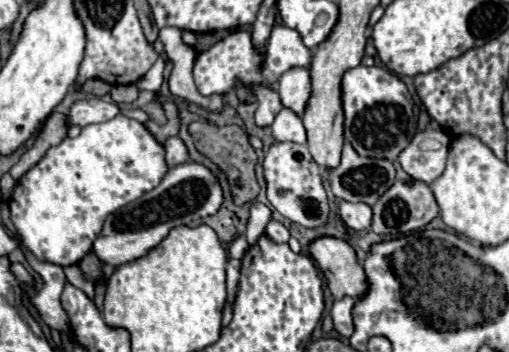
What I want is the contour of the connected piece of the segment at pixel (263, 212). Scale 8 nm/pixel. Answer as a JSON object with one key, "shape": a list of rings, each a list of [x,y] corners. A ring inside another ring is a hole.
{"shape":[[[254,201],[252,207],[250,207],[250,223],[248,223],[248,229],[246,229],[246,241],[248,241],[248,245],[254,245],[258,241],[258,237],[262,235],[262,231],[264,231],[264,227],[266,227],[268,221],[270,221],[270,209],[268,209],[268,205]]]}

